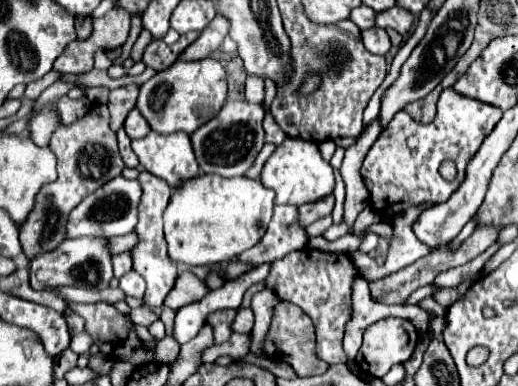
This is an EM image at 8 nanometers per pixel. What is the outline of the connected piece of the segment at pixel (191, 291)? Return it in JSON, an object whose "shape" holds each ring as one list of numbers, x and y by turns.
{"shape":[[182,271,172,287,172,291,166,295,164,299,164,307,178,311,180,307,200,301,204,295,208,293,208,287,204,285,204,281,200,281,194,273,190,271]]}

